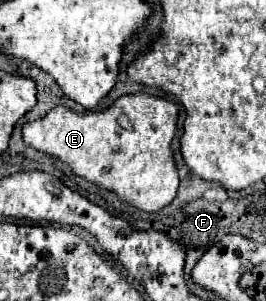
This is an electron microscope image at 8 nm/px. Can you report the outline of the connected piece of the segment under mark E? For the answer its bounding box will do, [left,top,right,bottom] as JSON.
[22,93,178,213]

